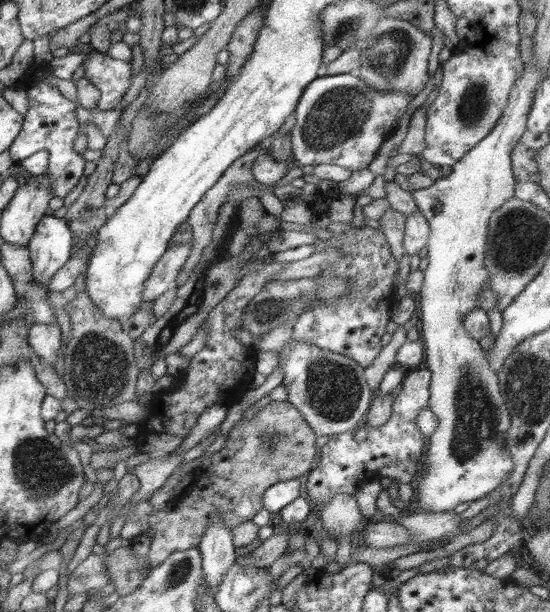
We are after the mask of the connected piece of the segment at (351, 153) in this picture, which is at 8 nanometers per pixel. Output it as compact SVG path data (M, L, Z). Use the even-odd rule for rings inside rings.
M356 73L340 75L320 75L304 88L299 103L294 111L296 125L291 132L292 160L297 165L341 165L350 171L368 168L377 158L385 137L395 133L399 119L408 111L413 97L400 91L376 91Z

